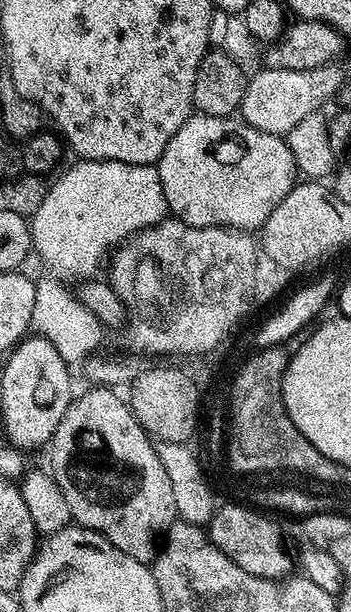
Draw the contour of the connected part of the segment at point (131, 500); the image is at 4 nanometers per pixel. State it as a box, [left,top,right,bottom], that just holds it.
[48,387,178,562]

